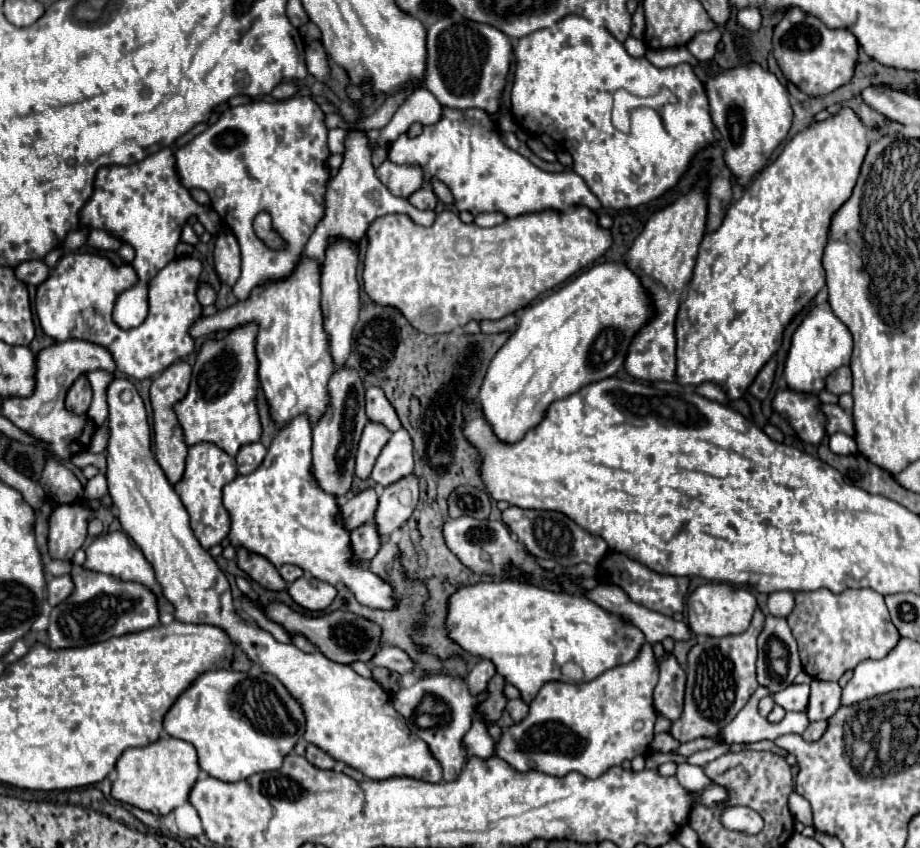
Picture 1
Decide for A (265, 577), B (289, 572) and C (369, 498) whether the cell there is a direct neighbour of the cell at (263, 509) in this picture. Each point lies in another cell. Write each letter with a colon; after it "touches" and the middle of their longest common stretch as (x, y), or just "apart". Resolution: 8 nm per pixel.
A: touches (258, 555)
B: touches (294, 565)
C: touches (340, 520)

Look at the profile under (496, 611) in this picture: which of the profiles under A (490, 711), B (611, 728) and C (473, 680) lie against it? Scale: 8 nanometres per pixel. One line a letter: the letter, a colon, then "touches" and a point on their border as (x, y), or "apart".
A: touches (501, 676)
B: touches (614, 666)
C: touches (491, 662)

